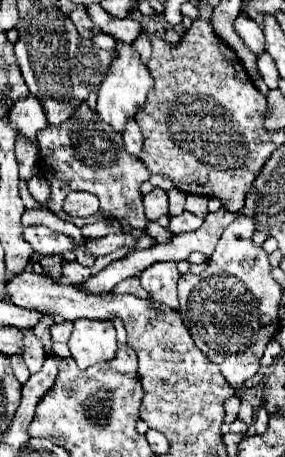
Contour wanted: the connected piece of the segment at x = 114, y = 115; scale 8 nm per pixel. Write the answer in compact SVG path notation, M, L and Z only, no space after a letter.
M118 43L116 53L118 53L118 57L116 57L114 65L110 65L108 75L100 85L96 111L104 123L114 127L114 131L124 131L126 123L136 117L136 113L142 109L148 93L152 91L152 77L150 77L150 71L146 69L146 65L142 65L138 53L134 53L132 45Z

